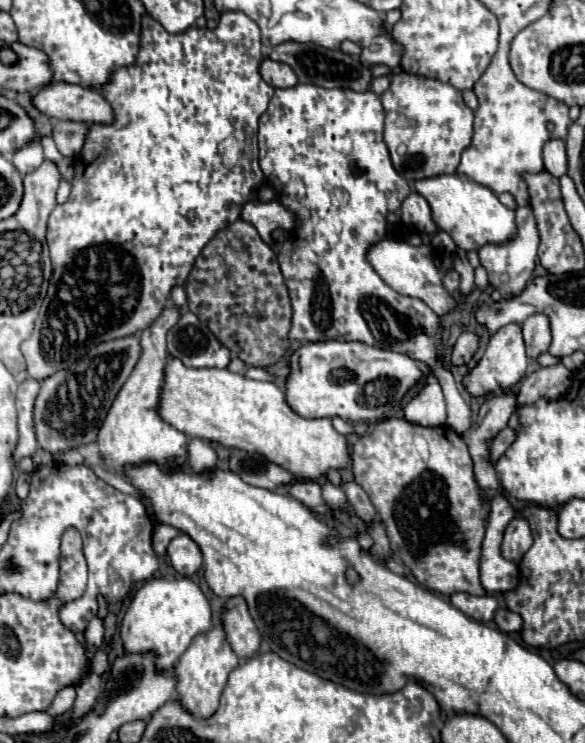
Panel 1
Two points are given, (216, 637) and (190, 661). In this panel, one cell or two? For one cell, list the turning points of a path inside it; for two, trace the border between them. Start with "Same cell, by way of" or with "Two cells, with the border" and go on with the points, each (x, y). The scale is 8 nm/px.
Same cell, by way of (205, 647)

